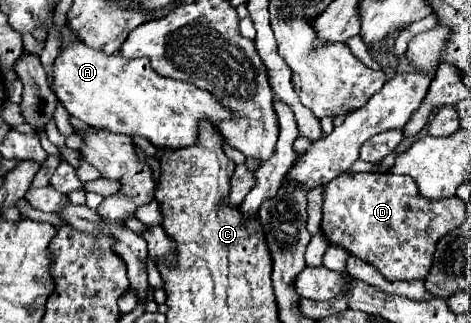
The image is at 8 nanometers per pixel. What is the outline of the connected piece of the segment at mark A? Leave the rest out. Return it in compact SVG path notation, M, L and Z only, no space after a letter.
M72 43L58 53L54 61L54 93L66 111L84 123L92 127L106 127L108 131L130 137L140 135L154 147L170 151L190 147L198 141L198 121L206 119L218 129L222 119L230 119L230 111L226 111L226 107L222 107L222 103L218 103L218 99L214 99L208 91L158 75L154 69L150 69L150 61L146 57L124 59L122 55L106 55L86 47L84 43Z

